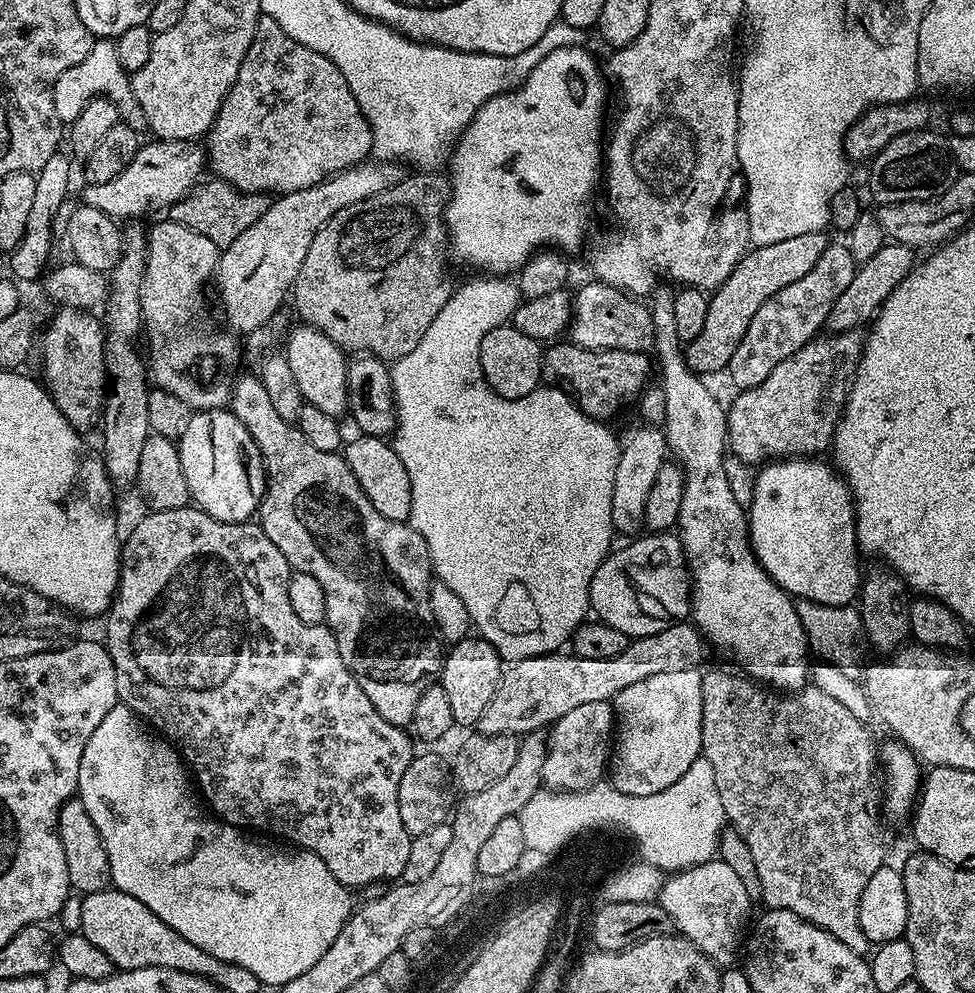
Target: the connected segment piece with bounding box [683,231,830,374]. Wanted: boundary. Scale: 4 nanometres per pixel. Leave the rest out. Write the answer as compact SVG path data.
M827 231L797 234L795 238L786 238L782 242L753 247L751 249L753 252L745 251L741 255L740 261L734 266L732 273L726 278L726 282L718 285L709 295L706 323L702 325L702 330L693 340L687 341L683 345L686 367L697 374L723 373L727 369L730 358L734 358L734 350L738 350L738 342L742 342L746 330L750 330L750 321L754 318L754 314L758 314L762 302L766 302L766 298L778 294L778 290L782 290L782 286L790 286L790 282L796 282L798 278L808 274L818 264L818 258L822 258L822 254L830 243L828 235Z

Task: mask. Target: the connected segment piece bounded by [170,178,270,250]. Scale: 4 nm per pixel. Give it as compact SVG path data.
M212 178L209 181L209 184L197 184L178 202L174 202L170 216L182 226L198 230L198 234L210 238L210 242L214 242L217 248L223 250L230 246L230 242L234 242L234 238L238 238L238 234L250 230L250 226L254 226L254 222L258 222L258 218L266 214L270 200L262 192L239 192L233 184L227 184L219 178Z

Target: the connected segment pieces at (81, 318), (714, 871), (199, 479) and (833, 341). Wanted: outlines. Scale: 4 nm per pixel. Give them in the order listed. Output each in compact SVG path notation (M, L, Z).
M63 306L55 309L52 321L43 325L44 337L39 337L38 350L40 346L40 360L44 363L44 376L42 375L43 387L48 389L50 398L58 410L62 410L65 418L78 430L85 430L92 423L97 423L104 406L106 395L106 373L104 370L104 337L106 328L103 323L95 320L91 311L83 308L65 308Z
M713 858L706 863L685 868L665 879L657 901L671 918L673 927L706 953L713 963L722 968L735 963L733 954L739 942L741 945L742 930L744 926L747 927L752 901L746 893L746 886L730 866L719 858Z
M227 407L193 411L190 422L186 422L186 430L182 430L178 438L178 447L182 474L186 474L188 494L195 507L231 524L251 521L257 515L260 499L264 497L264 460L260 457L254 438L250 438L250 430L238 422L232 411Z
M853 330L817 335L815 340L802 346L802 350L778 362L778 366L770 370L766 382L762 382L756 388L737 391L732 405L728 404L726 408L727 447L731 455L737 456L749 466L760 466L777 458L812 458L817 454L827 453L840 415L844 412L846 385L855 376L860 355L864 352L865 337L859 336L860 334L859 331Z

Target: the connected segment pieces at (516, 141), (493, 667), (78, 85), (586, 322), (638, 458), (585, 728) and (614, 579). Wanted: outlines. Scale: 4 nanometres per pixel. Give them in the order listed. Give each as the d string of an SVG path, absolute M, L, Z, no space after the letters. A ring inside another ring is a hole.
M584 46L559 48L550 50L550 54L546 54L534 66L534 70L530 70L530 74L517 88L490 98L478 109L451 149L452 176L450 175L450 191L444 206L444 226L448 229L450 252L455 259L457 256L462 263L469 264L472 268L481 268L479 271L484 274L512 274L521 269L537 250L559 249L561 253L571 254L570 252L576 252L580 247L581 251L585 247L584 231L588 228L588 203L592 200L592 191L595 188L597 191L598 181L602 176L602 157L606 147L604 107L608 104L608 88L610 92L610 84L602 71L601 61L599 64Z
M467 638L458 641L447 649L438 677L442 690L446 690L446 699L450 702L450 711L454 713L454 725L456 726L479 725L482 710L486 710L490 698L494 698L494 690L498 690L498 682L502 675L500 653L489 640L475 639Z
M108 38L97 39L90 54L86 54L86 58L78 62L78 66L70 66L70 70L58 74L51 94L56 116L62 122L76 120L85 105L97 98L114 102L114 106L120 112L121 121L132 122L141 117L140 107L132 93L130 74L124 69L122 62L118 62L118 50L115 43Z
M592 278L589 281L589 284L582 285L574 292L571 343L580 344L584 348L630 350L634 354L648 352L653 347L652 313L649 305L638 302L637 297L628 295L620 288L603 284L600 280Z
M640 426L628 441L623 441L618 466L614 470L614 494L610 498L610 518L617 533L636 534L641 531L646 510L646 494L650 492L654 478L658 478L658 470L662 470L669 452L667 438L656 426Z
M609 701L586 702L586 706L578 706L570 710L570 714L562 714L556 723L551 725L547 733L548 753L544 763L543 783L549 789L561 792L581 792L591 784L599 784L605 779L606 765L610 760L610 745L614 740L614 708Z
M671 531L653 532L640 534L629 540L632 541L625 548L617 547L609 551L602 566L594 570L588 595L591 611L597 612L600 615L597 617L603 623L614 626L614 630L622 630L622 634L629 638L658 634L658 630L666 630L666 626L687 621L690 616L690 575L679 535Z

